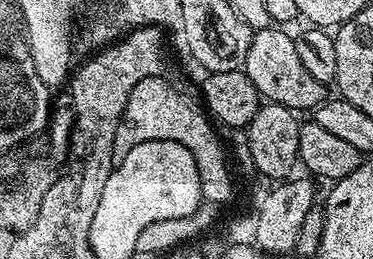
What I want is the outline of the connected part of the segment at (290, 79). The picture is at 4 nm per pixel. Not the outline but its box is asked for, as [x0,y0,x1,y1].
[243,27,326,111]

